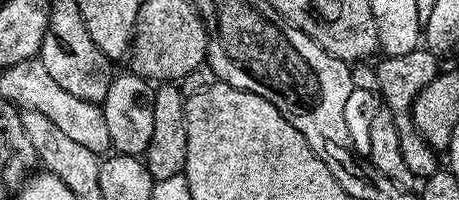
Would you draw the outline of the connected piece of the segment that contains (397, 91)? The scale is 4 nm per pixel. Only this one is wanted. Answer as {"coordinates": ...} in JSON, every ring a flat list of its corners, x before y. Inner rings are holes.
{"coordinates":[[420,46,415,51,405,54,404,56,383,56,380,64,374,65,379,83,379,92,383,96,382,103,393,114,395,125,397,126,397,138,401,138,401,158,405,158,405,166,414,176,426,178,429,174,437,171,435,164,436,149,433,149,420,138,415,131,415,123,411,117,411,107,421,90,433,82,437,75,437,57,432,52,428,52,426,47]]}

